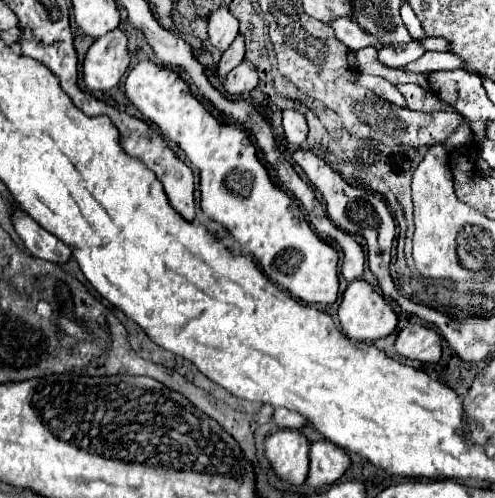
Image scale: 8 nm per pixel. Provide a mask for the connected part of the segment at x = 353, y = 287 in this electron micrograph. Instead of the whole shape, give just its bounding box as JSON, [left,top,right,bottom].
[337,279,397,341]

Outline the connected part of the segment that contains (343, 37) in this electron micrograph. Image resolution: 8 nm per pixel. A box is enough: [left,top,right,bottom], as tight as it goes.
[329,17,381,49]

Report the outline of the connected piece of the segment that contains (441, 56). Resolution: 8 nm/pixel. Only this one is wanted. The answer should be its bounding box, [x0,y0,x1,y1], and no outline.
[403,51,467,73]

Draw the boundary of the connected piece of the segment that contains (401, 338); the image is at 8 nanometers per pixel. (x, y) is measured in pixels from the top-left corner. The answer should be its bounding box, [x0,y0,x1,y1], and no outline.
[395,323,441,363]

